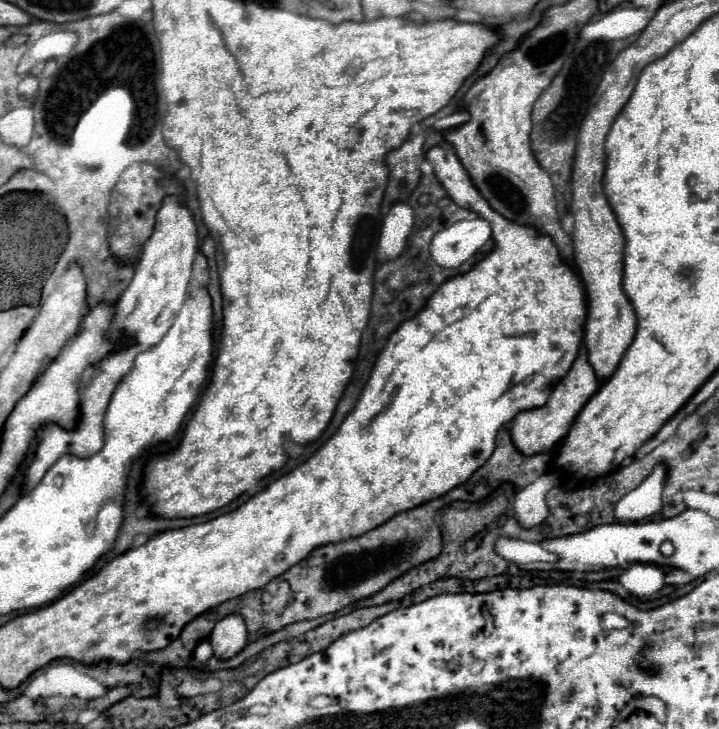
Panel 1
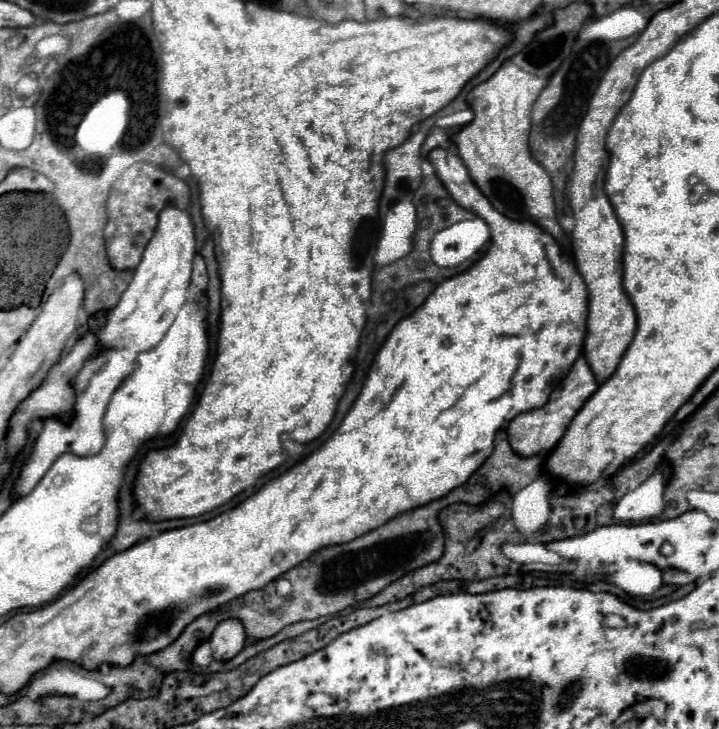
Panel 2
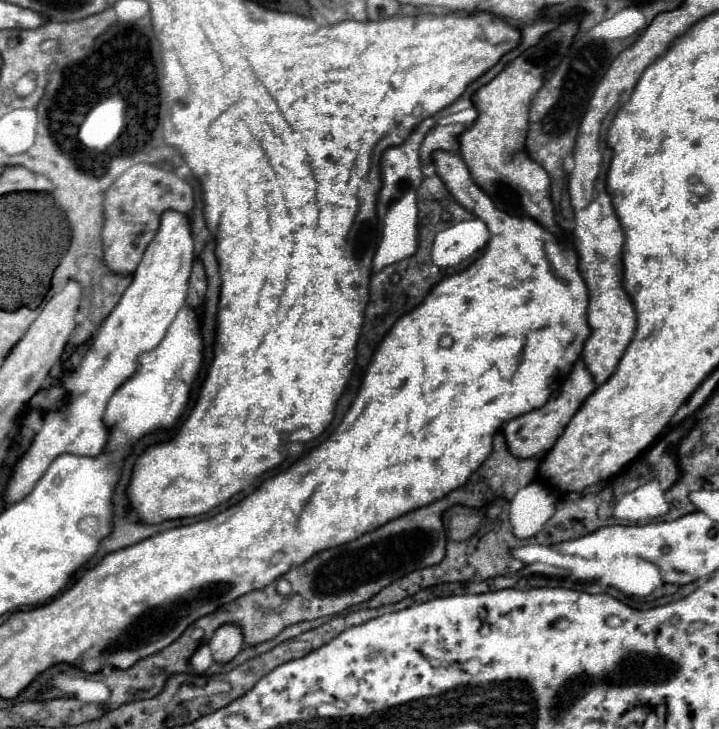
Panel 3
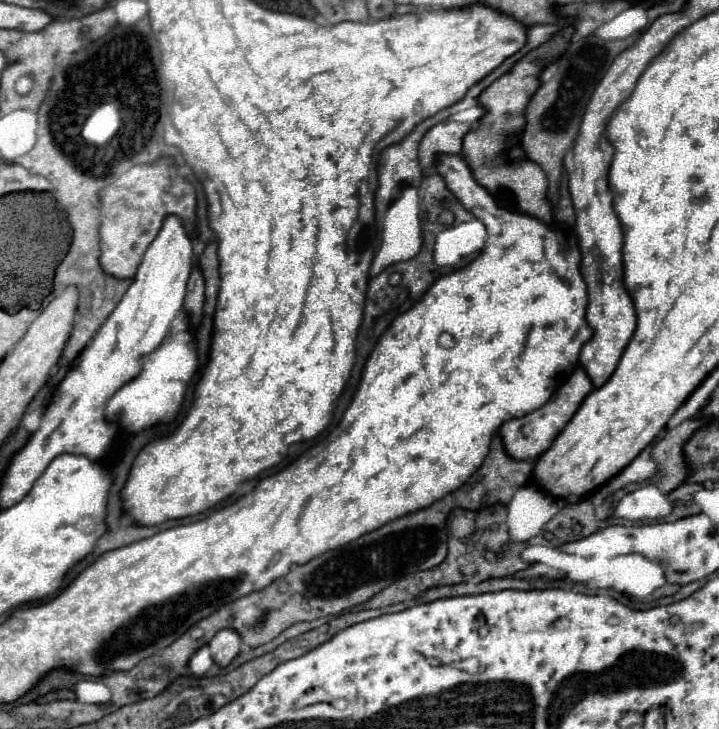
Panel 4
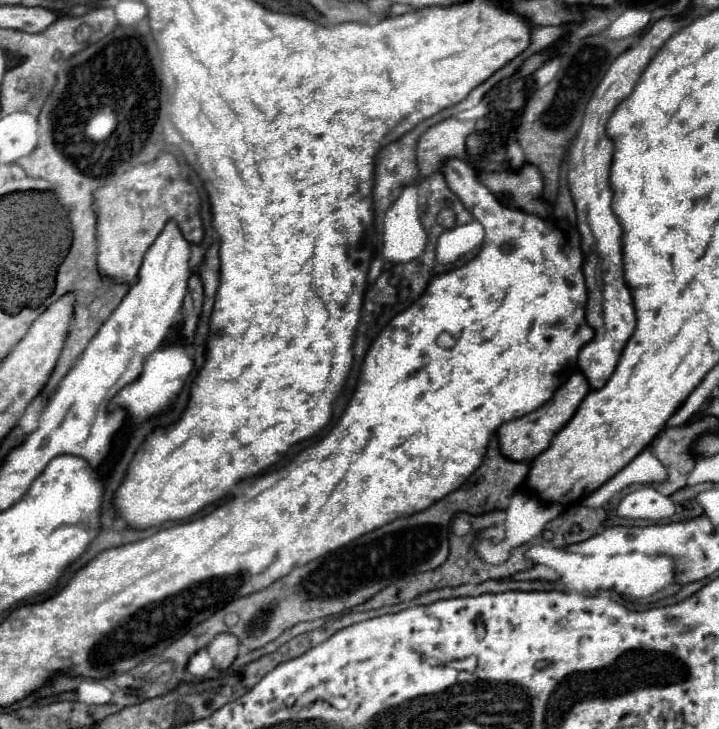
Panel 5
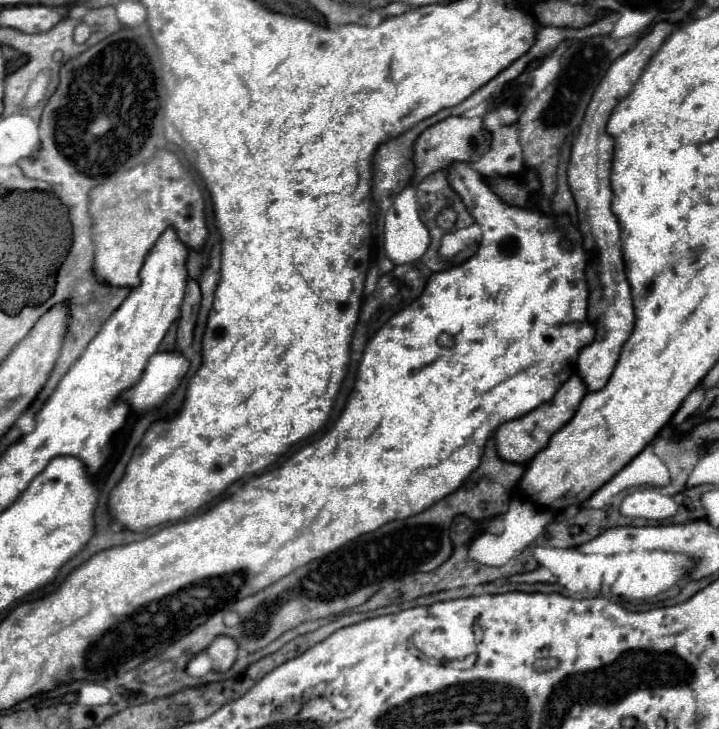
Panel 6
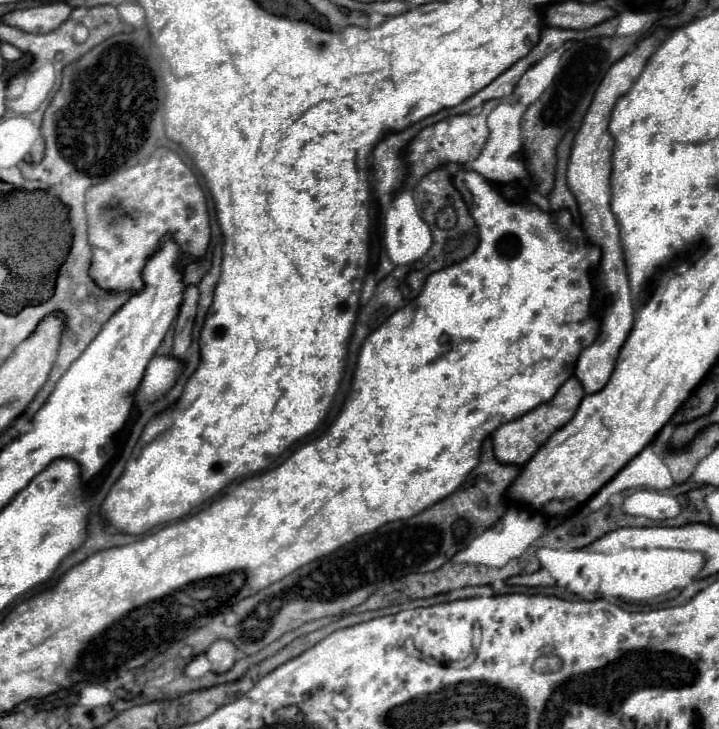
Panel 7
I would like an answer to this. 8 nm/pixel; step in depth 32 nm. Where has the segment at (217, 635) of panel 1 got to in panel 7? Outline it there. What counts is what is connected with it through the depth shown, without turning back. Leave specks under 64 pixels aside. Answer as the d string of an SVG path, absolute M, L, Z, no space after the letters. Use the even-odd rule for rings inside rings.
M216 640L206 650L206 656L212 662L212 672L228 672L238 660L238 650L230 640Z

